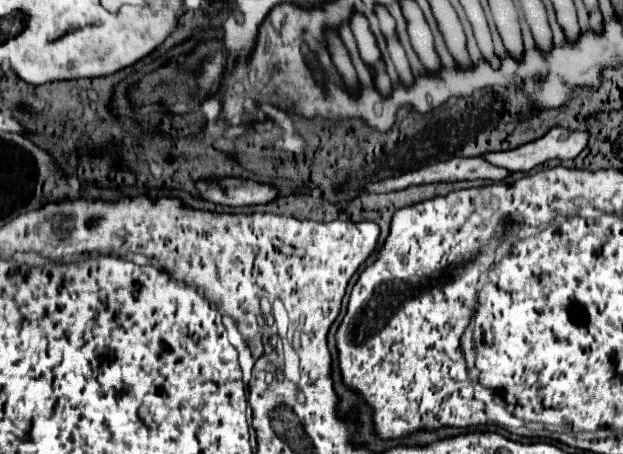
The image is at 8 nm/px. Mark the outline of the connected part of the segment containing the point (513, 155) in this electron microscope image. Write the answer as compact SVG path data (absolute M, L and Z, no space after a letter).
M551 128L539 140L527 142L527 144L513 148L513 150L487 154L483 158L495 166L507 168L509 172L517 172L517 170L529 172L547 160L577 158L581 154L581 150L587 146L589 136L591 136L589 132Z

